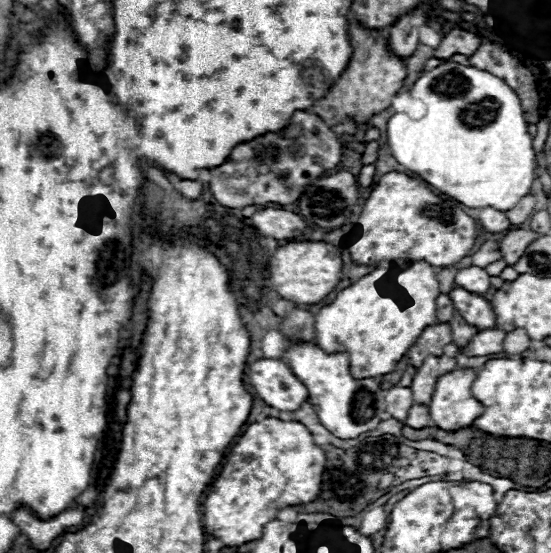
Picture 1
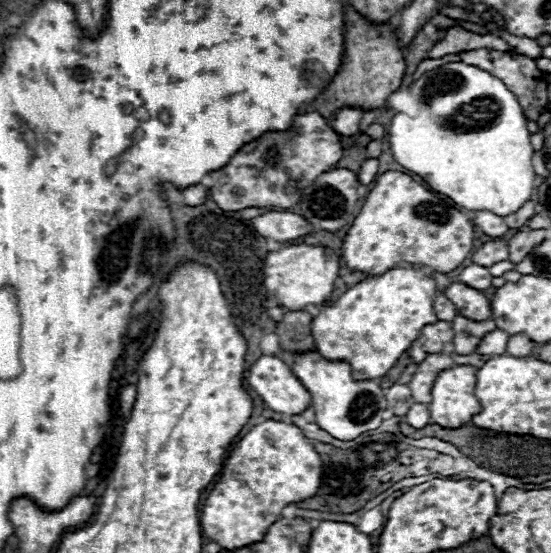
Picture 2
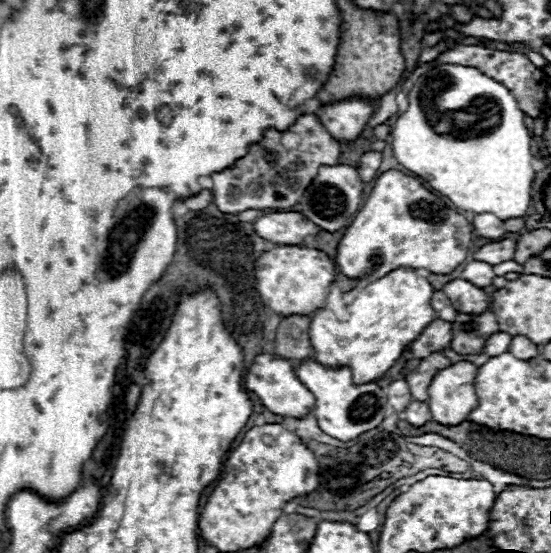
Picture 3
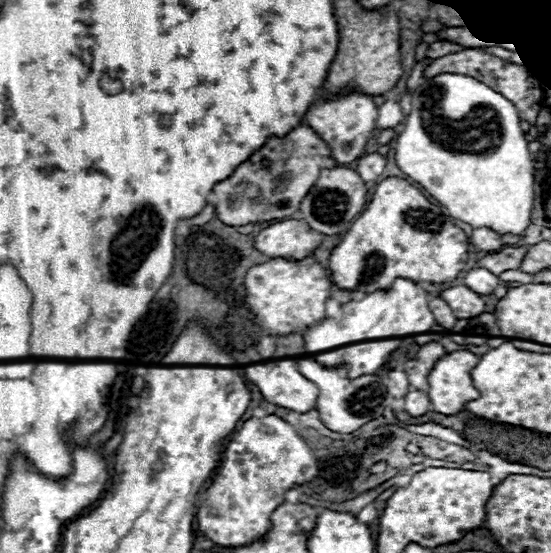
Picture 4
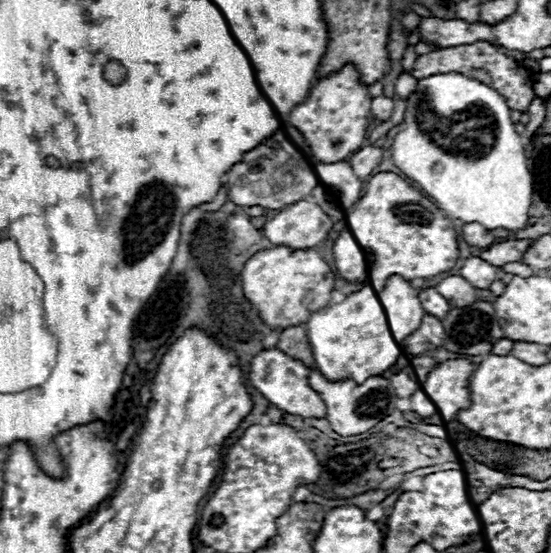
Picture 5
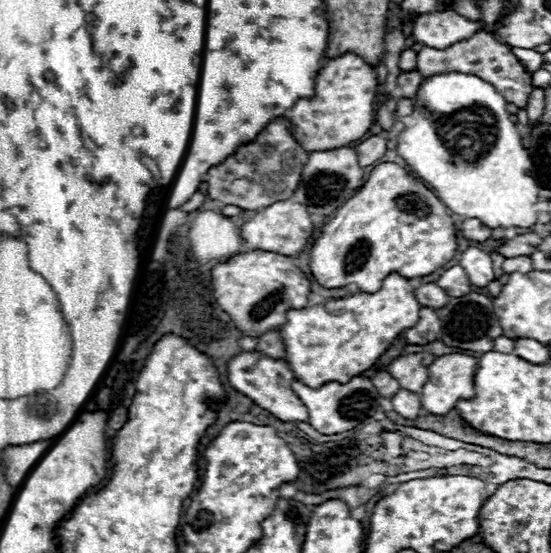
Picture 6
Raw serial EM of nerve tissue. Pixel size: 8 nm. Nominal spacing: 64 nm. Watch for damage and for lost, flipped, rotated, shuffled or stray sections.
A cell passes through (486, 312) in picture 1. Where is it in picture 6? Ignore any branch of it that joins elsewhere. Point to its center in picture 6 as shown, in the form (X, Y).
(455, 281)

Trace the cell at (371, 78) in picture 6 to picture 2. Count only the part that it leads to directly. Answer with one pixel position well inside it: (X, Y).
(347, 123)

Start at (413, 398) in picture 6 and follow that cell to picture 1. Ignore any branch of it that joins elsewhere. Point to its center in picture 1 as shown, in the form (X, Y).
(418, 418)

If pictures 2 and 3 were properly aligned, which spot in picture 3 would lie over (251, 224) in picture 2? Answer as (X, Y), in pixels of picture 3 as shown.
(251, 224)

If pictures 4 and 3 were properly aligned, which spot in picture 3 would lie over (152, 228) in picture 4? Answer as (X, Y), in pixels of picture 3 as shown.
(152, 216)

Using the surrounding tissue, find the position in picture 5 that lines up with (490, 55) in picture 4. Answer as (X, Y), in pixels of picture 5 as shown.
(485, 51)

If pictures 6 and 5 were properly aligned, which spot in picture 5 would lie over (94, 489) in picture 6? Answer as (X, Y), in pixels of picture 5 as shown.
(109, 492)

